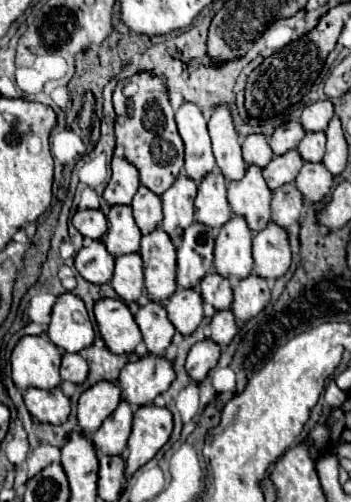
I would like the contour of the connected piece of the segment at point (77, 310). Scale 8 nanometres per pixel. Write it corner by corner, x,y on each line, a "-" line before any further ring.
64,293
52,307
52,321
48,329
50,341
70,353
90,347
94,341
94,327
84,307
84,301
74,293

